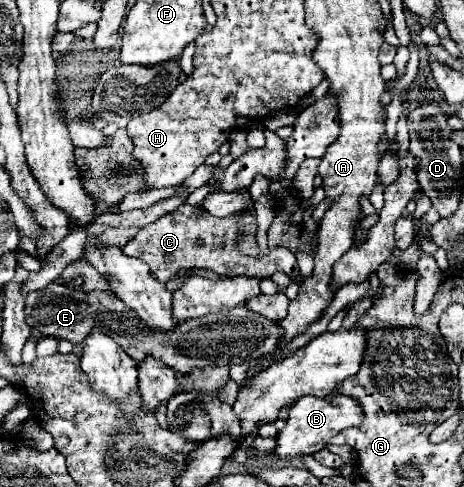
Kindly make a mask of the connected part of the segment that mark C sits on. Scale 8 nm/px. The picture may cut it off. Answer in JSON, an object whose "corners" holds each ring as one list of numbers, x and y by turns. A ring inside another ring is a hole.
{"corners":[[181,204,181,208,177,208,177,212,169,212,169,216,161,216,161,220,141,228,137,232,137,236,133,240,129,240,123,246,123,252,127,256,135,256,139,260,143,260,149,270,153,272,153,276,157,276,157,280,167,282,173,276,177,276,183,270,203,270,215,276,261,276,261,278,269,278,275,270,287,272,293,280,299,278,299,266,295,260,295,254,285,248,269,248,267,254,261,254,259,258,251,258,245,256,239,248,241,242,241,234,239,234,239,218,245,212,237,212,233,216,227,218,217,218,217,216,209,216,209,212,205,212,203,206,189,206,189,204]]}

